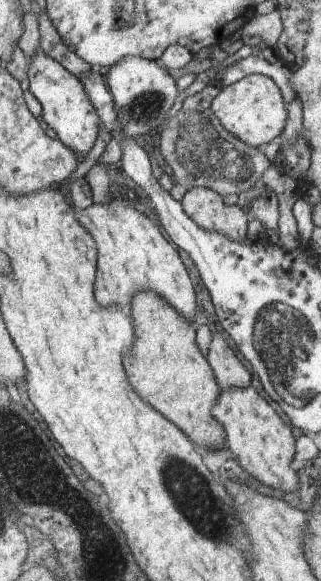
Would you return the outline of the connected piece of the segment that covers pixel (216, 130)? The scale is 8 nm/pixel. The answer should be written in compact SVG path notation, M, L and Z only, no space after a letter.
M199 91L193 97L187 97L185 107L181 109L177 116L168 121L161 133L161 153L171 165L175 180L187 191L195 186L211 188L213 191L223 195L231 193L239 194L243 191L253 191L254 187L263 184L265 171L273 165L263 153L262 147L249 146L233 135L221 123L219 117L215 116L211 109L213 99L217 97L217 91Z

